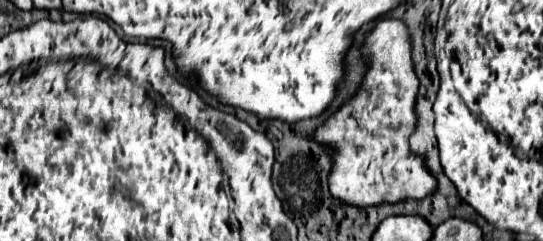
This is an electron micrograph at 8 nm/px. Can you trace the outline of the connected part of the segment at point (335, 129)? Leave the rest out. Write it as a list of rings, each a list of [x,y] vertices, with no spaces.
[[[380,18],[360,50],[368,62],[360,90],[312,134],[332,148],[330,194],[360,210],[384,202],[398,204],[408,198],[422,200],[436,192],[438,182],[426,168],[426,156],[410,152],[408,146],[408,136],[416,128],[416,90],[420,84],[412,70],[408,30],[400,20]]]

